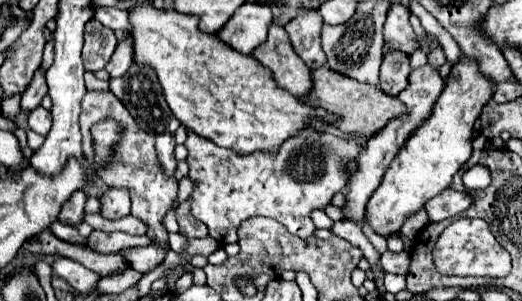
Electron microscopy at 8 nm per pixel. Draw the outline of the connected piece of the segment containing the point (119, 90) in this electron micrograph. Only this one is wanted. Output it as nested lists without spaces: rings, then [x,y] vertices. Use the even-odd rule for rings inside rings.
[[[133,62],[131,68],[127,70],[127,76],[109,80],[109,92],[113,92],[123,102],[123,106],[129,110],[129,114],[135,118],[135,122],[155,138],[155,142],[157,142],[155,148],[159,152],[163,172],[165,172],[165,176],[173,178],[173,172],[175,172],[175,166],[177,166],[177,160],[173,156],[175,130],[181,126],[181,122],[175,118],[175,114],[167,106],[165,96],[163,96],[163,88],[161,88],[155,72],[151,68],[147,68],[147,66],[141,66],[141,64]]]

